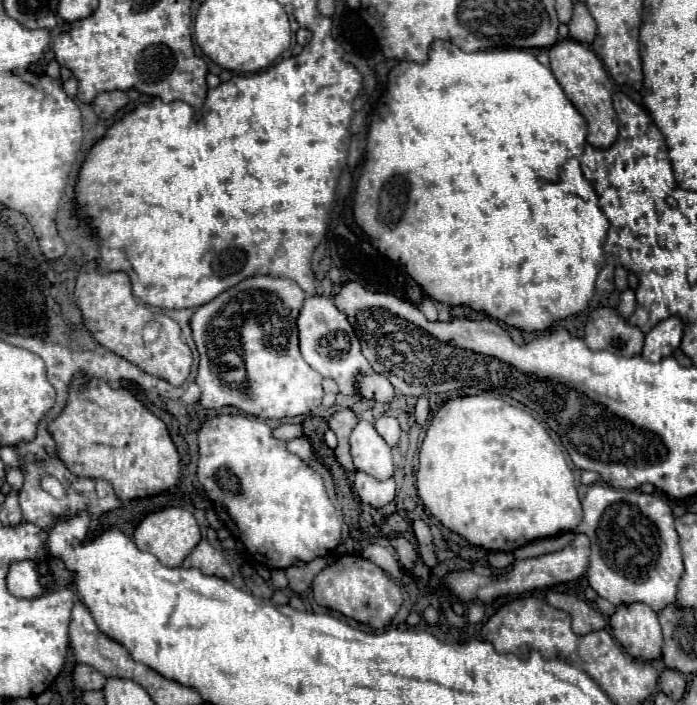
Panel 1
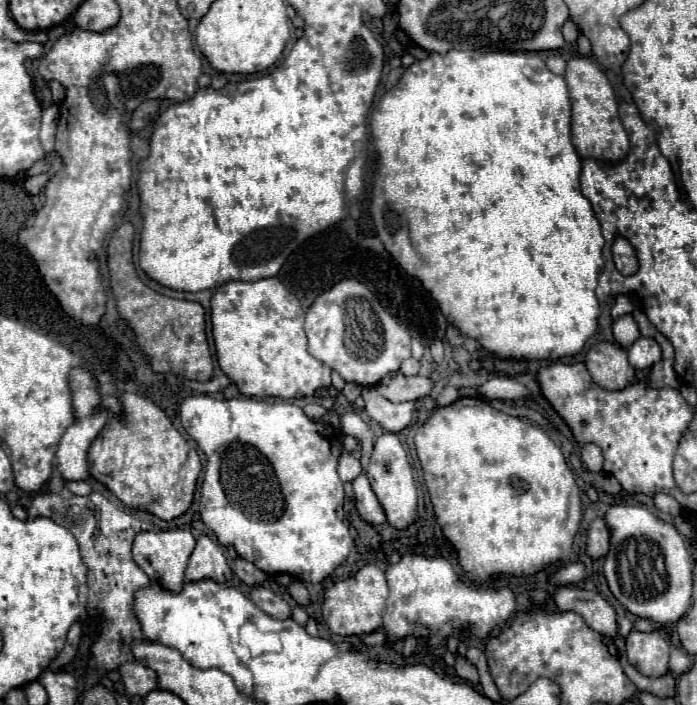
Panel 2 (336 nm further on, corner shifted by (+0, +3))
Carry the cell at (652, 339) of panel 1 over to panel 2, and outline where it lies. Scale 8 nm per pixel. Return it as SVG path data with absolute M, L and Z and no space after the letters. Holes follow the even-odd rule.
M639 337L631 347L629 347L629 363L635 369L647 369L649 365L657 363L661 359L661 347L657 345L655 339Z

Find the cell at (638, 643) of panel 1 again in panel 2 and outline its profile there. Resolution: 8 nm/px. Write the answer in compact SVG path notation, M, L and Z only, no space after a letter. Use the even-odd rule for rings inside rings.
M631 631L627 635L627 657L629 663L645 675L659 677L661 673L669 671L669 641L661 637L659 631L641 633Z

